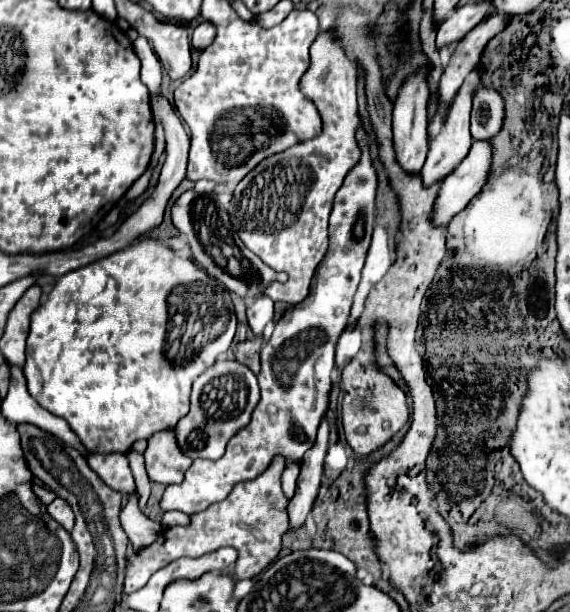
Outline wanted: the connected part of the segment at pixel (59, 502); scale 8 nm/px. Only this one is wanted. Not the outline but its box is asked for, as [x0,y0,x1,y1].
[48,497,74,531]

